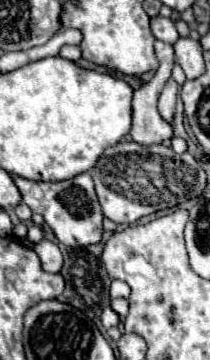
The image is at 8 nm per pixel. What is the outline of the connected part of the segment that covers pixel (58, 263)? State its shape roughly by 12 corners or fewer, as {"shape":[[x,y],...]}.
{"shape":[[44,239],[34,251],[46,273],[60,273],[62,251]]}

